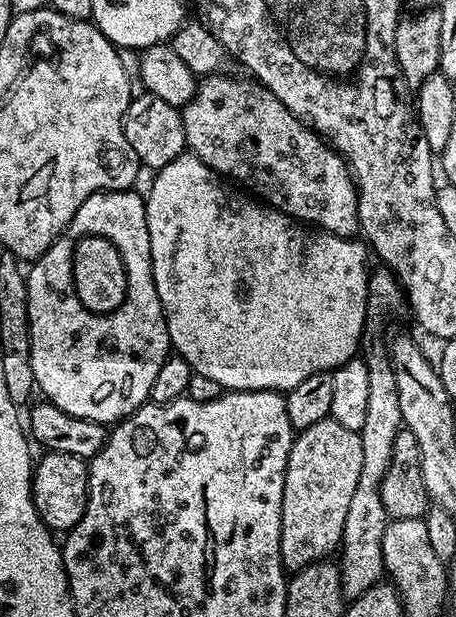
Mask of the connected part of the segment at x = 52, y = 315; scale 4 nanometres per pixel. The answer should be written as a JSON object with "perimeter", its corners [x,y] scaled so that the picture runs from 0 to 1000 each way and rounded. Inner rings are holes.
{"perimeter":[[[296,308],[276,311],[215,311],[195,321],[186,321],[186,327],[178,327],[178,340],[169,340],[169,347],[160,347],[160,353],[151,360],[145,378],[127,382],[107,399],[107,405],[99,405],[99,412],[90,412],[57,436],[59,451],[59,530],[68,535],[68,592],[72,593],[72,613],[77,614],[79,630],[90,637],[96,635],[101,653],[121,655],[134,665],[143,665],[143,671],[160,671],[160,677],[186,677],[202,681],[228,690],[250,689],[274,674],[285,674],[289,668],[311,661],[325,653],[331,640],[331,627],[344,613],[344,606],[353,600],[360,583],[368,582],[371,566],[375,564],[375,549],[366,540],[366,515],[357,511],[357,498],[353,496],[353,483],[344,476],[344,464],[336,457],[336,431],[331,429],[331,400],[327,399],[327,366],[322,365],[322,326],[311,316],[305,318]],[[180,382],[219,382],[239,392],[248,392],[248,399],[257,399],[257,405],[270,420],[274,431],[274,444],[279,446],[279,481],[272,483],[268,496],[254,506],[232,509],[211,509],[191,504],[178,496],[178,489],[164,475],[160,464],[160,431],[156,429],[156,408],[164,404],[164,391]]]}

